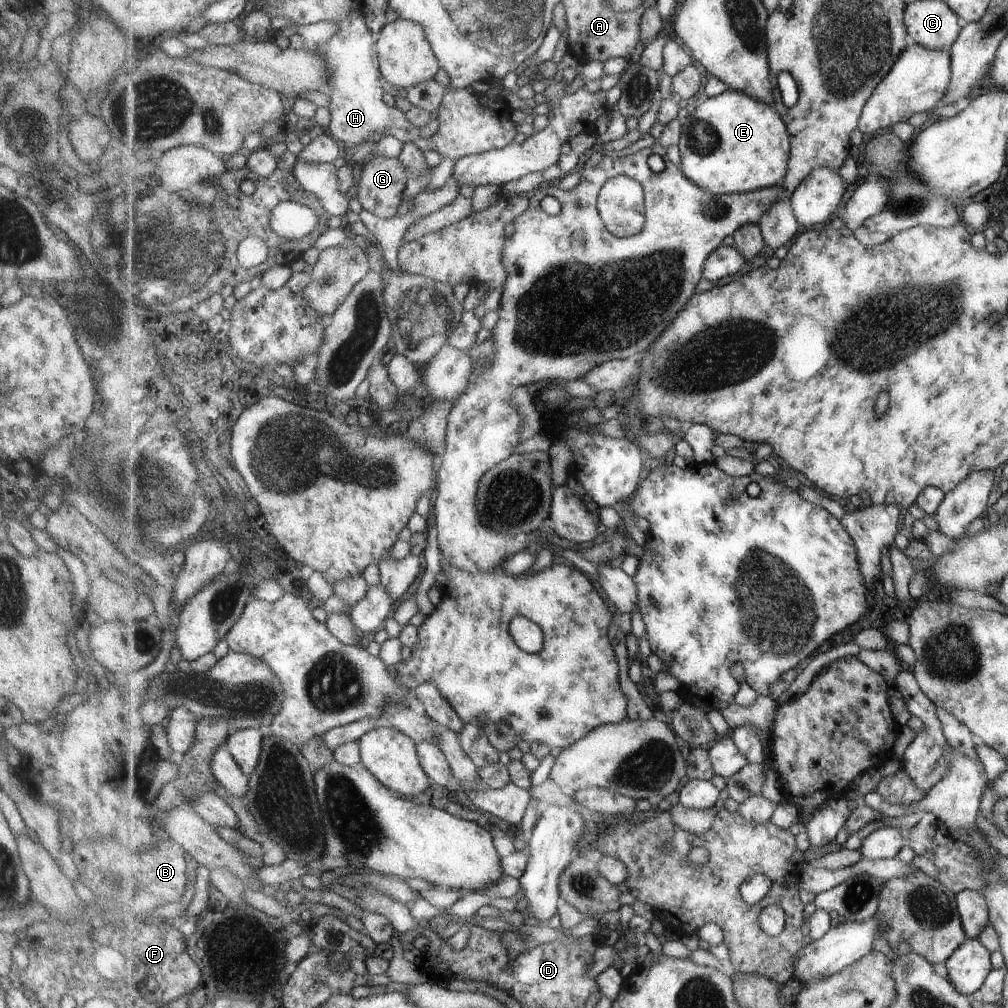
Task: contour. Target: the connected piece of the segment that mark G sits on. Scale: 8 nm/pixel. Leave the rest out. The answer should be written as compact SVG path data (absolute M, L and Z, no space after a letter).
M376 155L360 175L355 195L361 207L381 218L398 216L410 178L409 168L398 157Z

